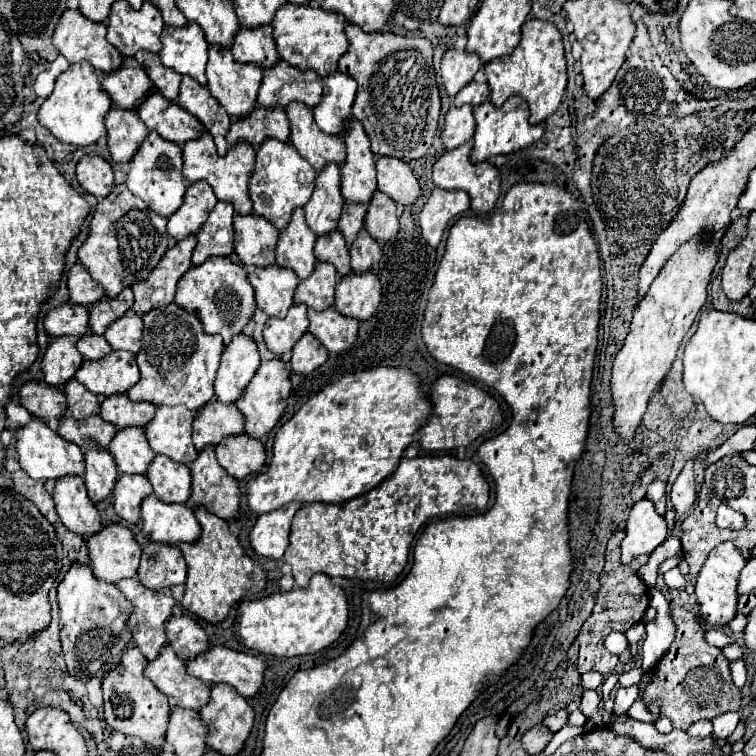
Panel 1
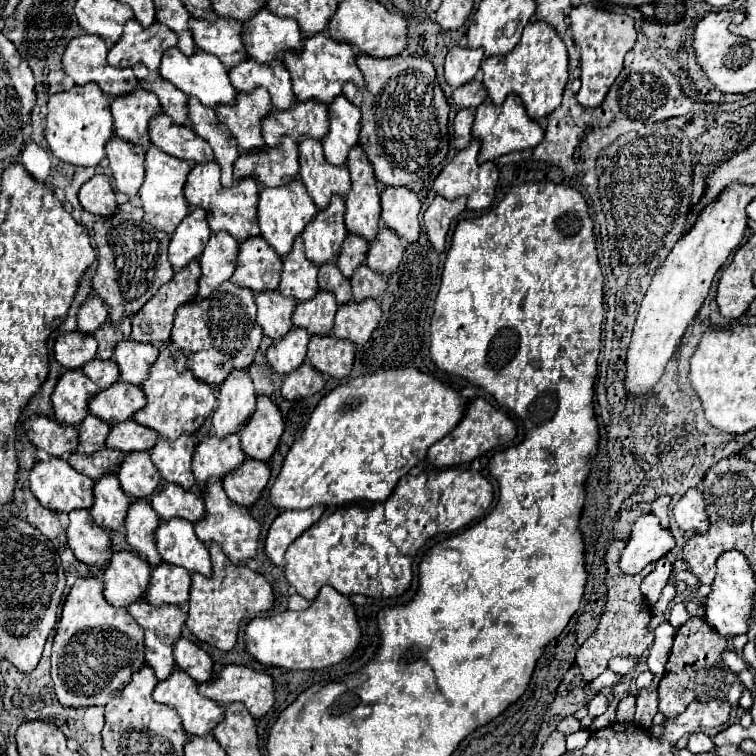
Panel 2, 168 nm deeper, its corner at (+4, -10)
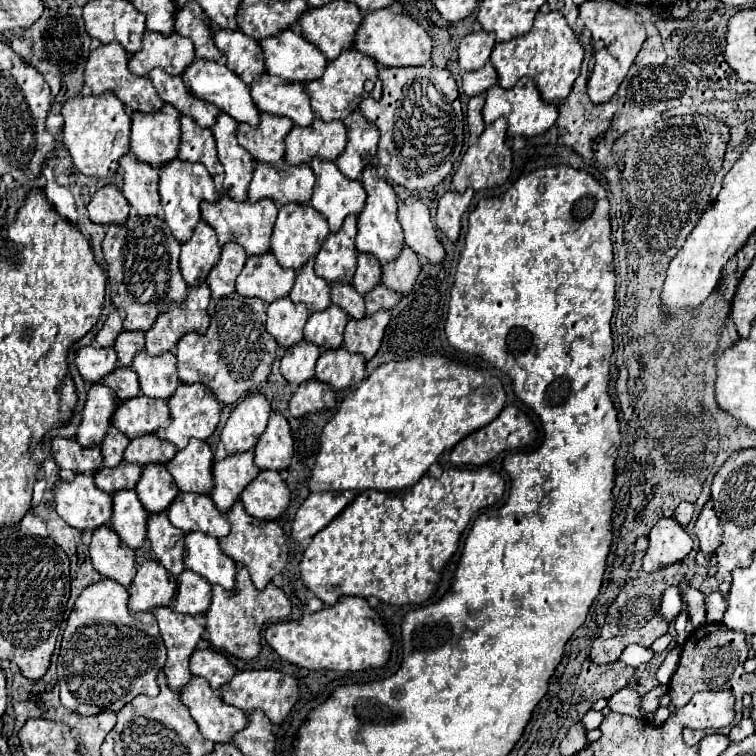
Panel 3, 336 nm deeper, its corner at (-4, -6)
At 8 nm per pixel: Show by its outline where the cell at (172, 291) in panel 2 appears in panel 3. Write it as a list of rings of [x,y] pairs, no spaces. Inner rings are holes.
[[[208,284],[190,286],[186,300],[180,306],[172,306],[156,318],[152,330],[146,332],[146,352],[158,356],[166,350],[174,350],[180,336],[186,332],[206,332],[210,316],[206,312],[210,302]]]

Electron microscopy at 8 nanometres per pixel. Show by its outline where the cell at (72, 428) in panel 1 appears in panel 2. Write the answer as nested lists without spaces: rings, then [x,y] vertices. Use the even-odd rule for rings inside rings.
[[[100,450],[92,456],[82,456],[82,454],[72,454],[72,458],[68,458],[68,462],[74,466],[74,470],[80,470],[84,476],[98,480],[104,474],[114,474],[118,470],[118,466],[122,464],[124,454],[120,454],[120,450]]]

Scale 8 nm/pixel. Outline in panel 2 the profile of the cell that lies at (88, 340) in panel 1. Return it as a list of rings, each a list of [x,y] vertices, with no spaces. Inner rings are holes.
[[[92,360],[88,362],[88,366],[84,366],[84,374],[100,386],[100,390],[110,388],[114,382],[118,382],[120,378],[120,370],[116,366],[114,360]]]

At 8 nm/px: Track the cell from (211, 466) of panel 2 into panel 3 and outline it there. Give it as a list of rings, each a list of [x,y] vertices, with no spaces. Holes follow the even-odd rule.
[[[244,450],[240,454],[228,454],[224,460],[216,460],[212,464],[212,476],[214,476],[214,488],[212,488],[212,500],[222,512],[228,512],[228,508],[236,502],[236,498],[242,494],[242,490],[256,478],[260,468],[254,464],[254,452]]]

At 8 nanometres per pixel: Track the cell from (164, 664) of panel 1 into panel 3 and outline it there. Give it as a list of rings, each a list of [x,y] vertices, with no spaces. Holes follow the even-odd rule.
[[[192,676],[184,692],[180,692],[180,700],[190,708],[202,736],[212,742],[232,742],[232,736],[248,724],[246,714],[226,704],[200,676]]]

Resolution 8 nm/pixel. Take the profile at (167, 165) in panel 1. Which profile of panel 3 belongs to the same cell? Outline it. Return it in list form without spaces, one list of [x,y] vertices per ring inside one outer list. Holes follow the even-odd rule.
[[[174,158],[172,162],[166,162],[160,168],[158,192],[160,192],[160,206],[164,210],[164,220],[178,242],[186,242],[192,236],[192,230],[200,220],[200,208],[198,208],[200,202],[216,198],[216,186],[206,166],[198,162],[184,162],[180,158]]]

